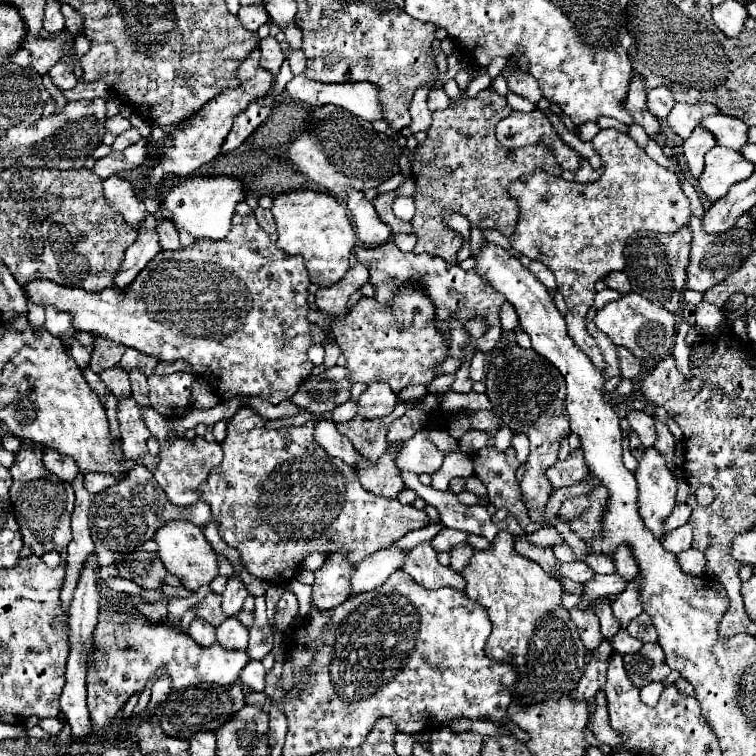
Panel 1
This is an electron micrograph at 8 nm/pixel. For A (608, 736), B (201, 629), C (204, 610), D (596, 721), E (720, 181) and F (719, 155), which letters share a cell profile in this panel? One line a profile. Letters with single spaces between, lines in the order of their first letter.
A D
B
C
E F

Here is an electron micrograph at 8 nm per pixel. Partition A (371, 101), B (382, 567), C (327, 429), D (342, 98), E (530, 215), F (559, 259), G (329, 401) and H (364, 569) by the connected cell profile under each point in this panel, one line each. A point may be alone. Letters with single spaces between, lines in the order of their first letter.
A D
B H
C
E F
G

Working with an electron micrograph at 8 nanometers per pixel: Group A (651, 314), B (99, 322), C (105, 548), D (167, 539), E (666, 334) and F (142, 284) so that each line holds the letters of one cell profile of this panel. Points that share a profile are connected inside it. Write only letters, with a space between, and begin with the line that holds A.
A E
B F
C
D

